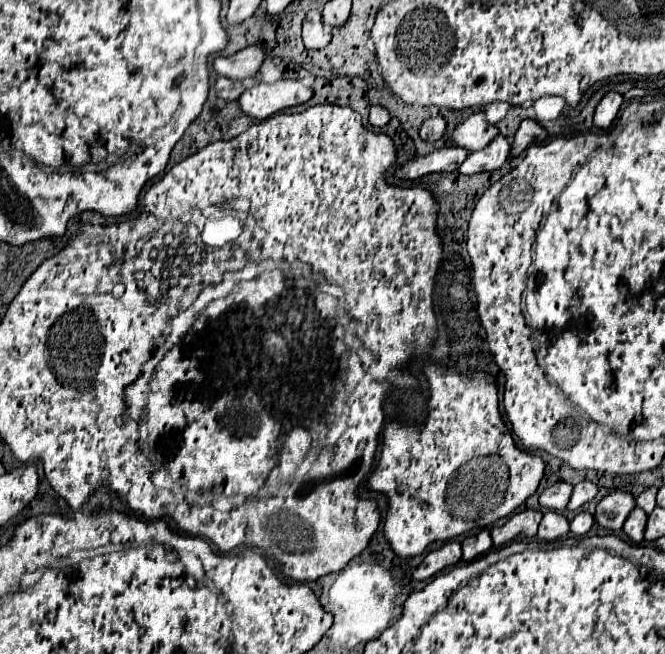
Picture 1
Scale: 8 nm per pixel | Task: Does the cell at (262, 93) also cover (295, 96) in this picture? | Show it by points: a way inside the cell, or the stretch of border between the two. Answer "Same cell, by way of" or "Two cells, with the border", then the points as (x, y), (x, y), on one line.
Same cell, by way of (277, 94)

